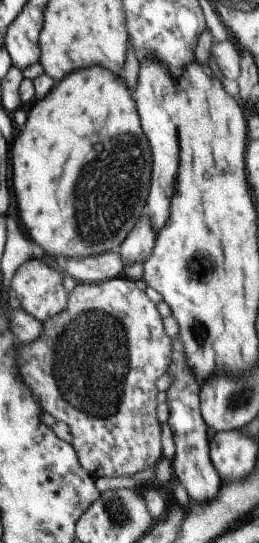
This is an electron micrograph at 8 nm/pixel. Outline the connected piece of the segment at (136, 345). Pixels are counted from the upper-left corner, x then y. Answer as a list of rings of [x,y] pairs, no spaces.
[[[125,276],[112,278],[111,280],[101,281],[98,283],[78,283],[75,289],[67,296],[67,306],[57,316],[49,318],[43,324],[43,332],[35,342],[27,342],[27,344],[20,344],[17,342],[17,368],[19,368],[19,376],[23,378],[25,386],[31,390],[33,398],[41,404],[43,411],[51,414],[55,420],[65,422],[71,430],[73,440],[71,446],[77,452],[77,458],[83,466],[83,470],[87,474],[91,474],[93,478],[99,477],[115,478],[115,476],[135,476],[137,472],[155,468],[162,457],[161,448],[161,422],[158,419],[158,402],[157,394],[157,380],[167,372],[169,364],[171,364],[171,342],[165,332],[163,326],[163,318],[157,310],[155,304],[147,296],[144,290],[140,290],[135,281]]]

